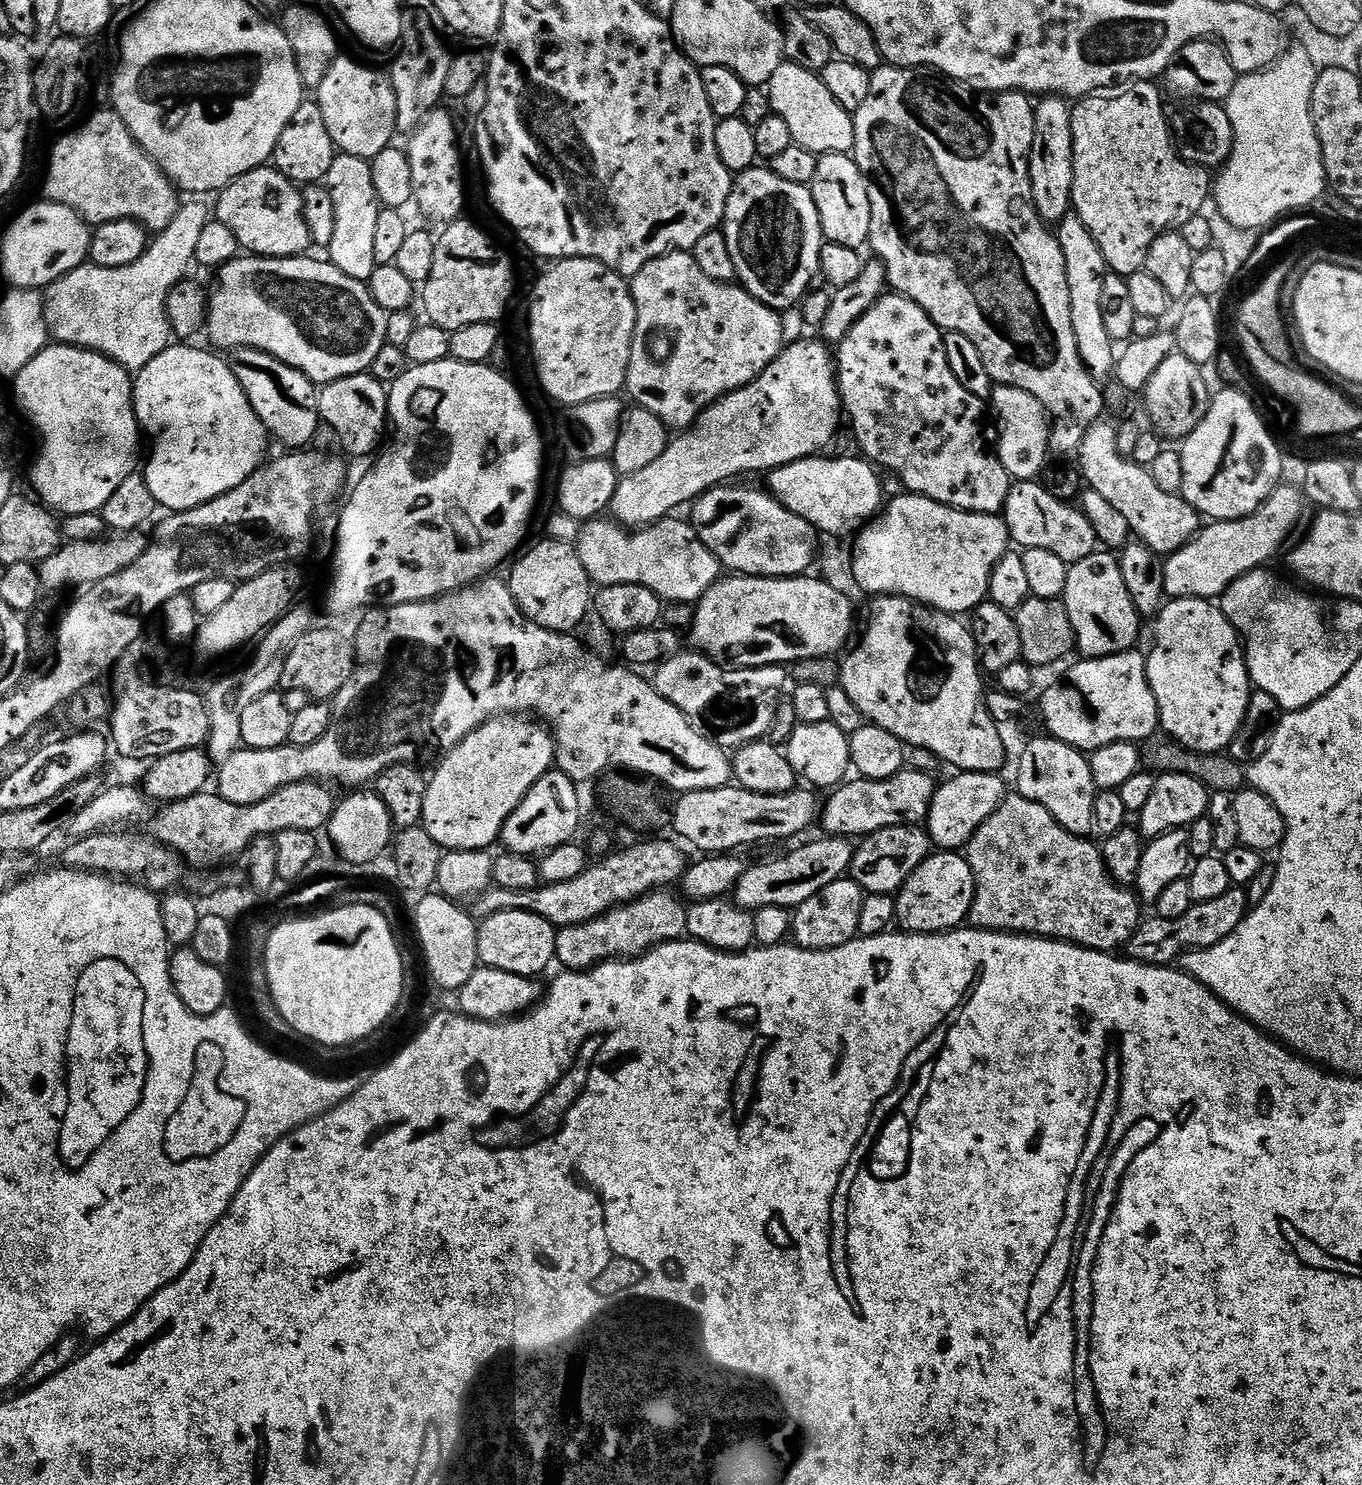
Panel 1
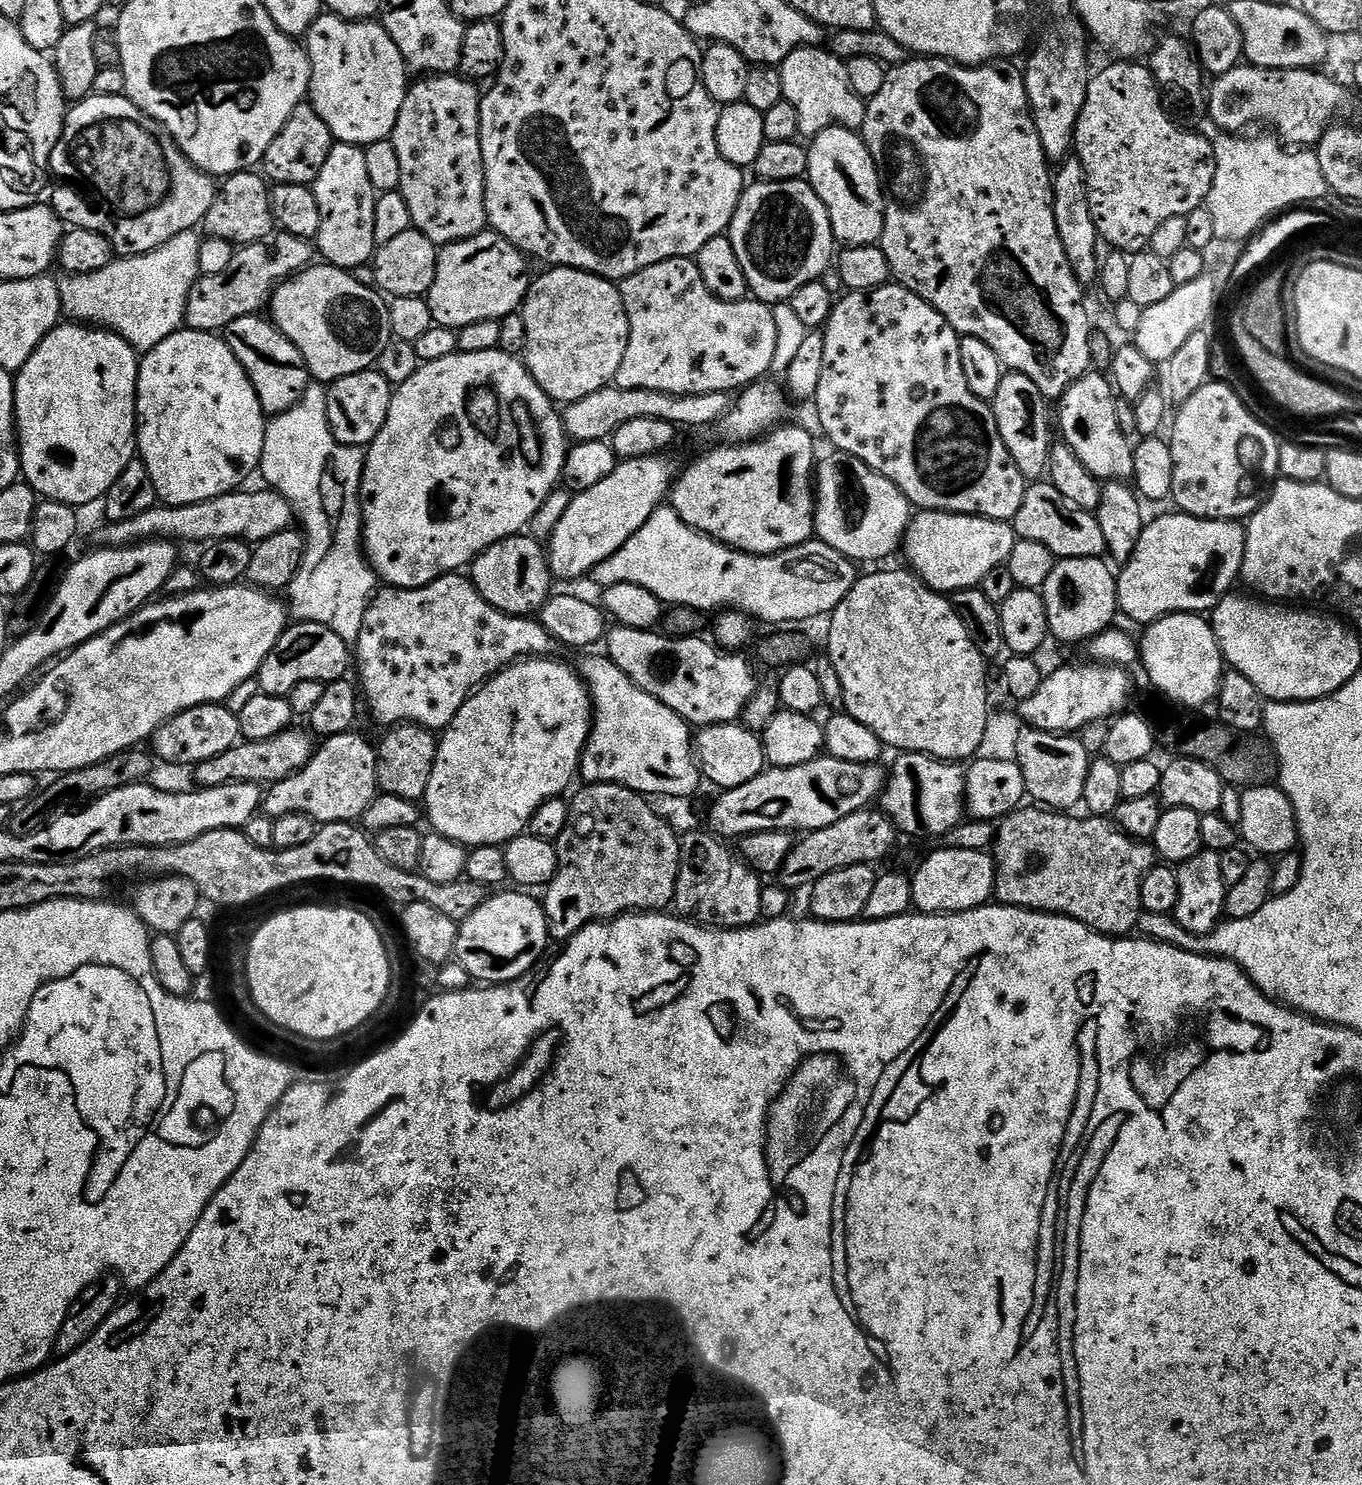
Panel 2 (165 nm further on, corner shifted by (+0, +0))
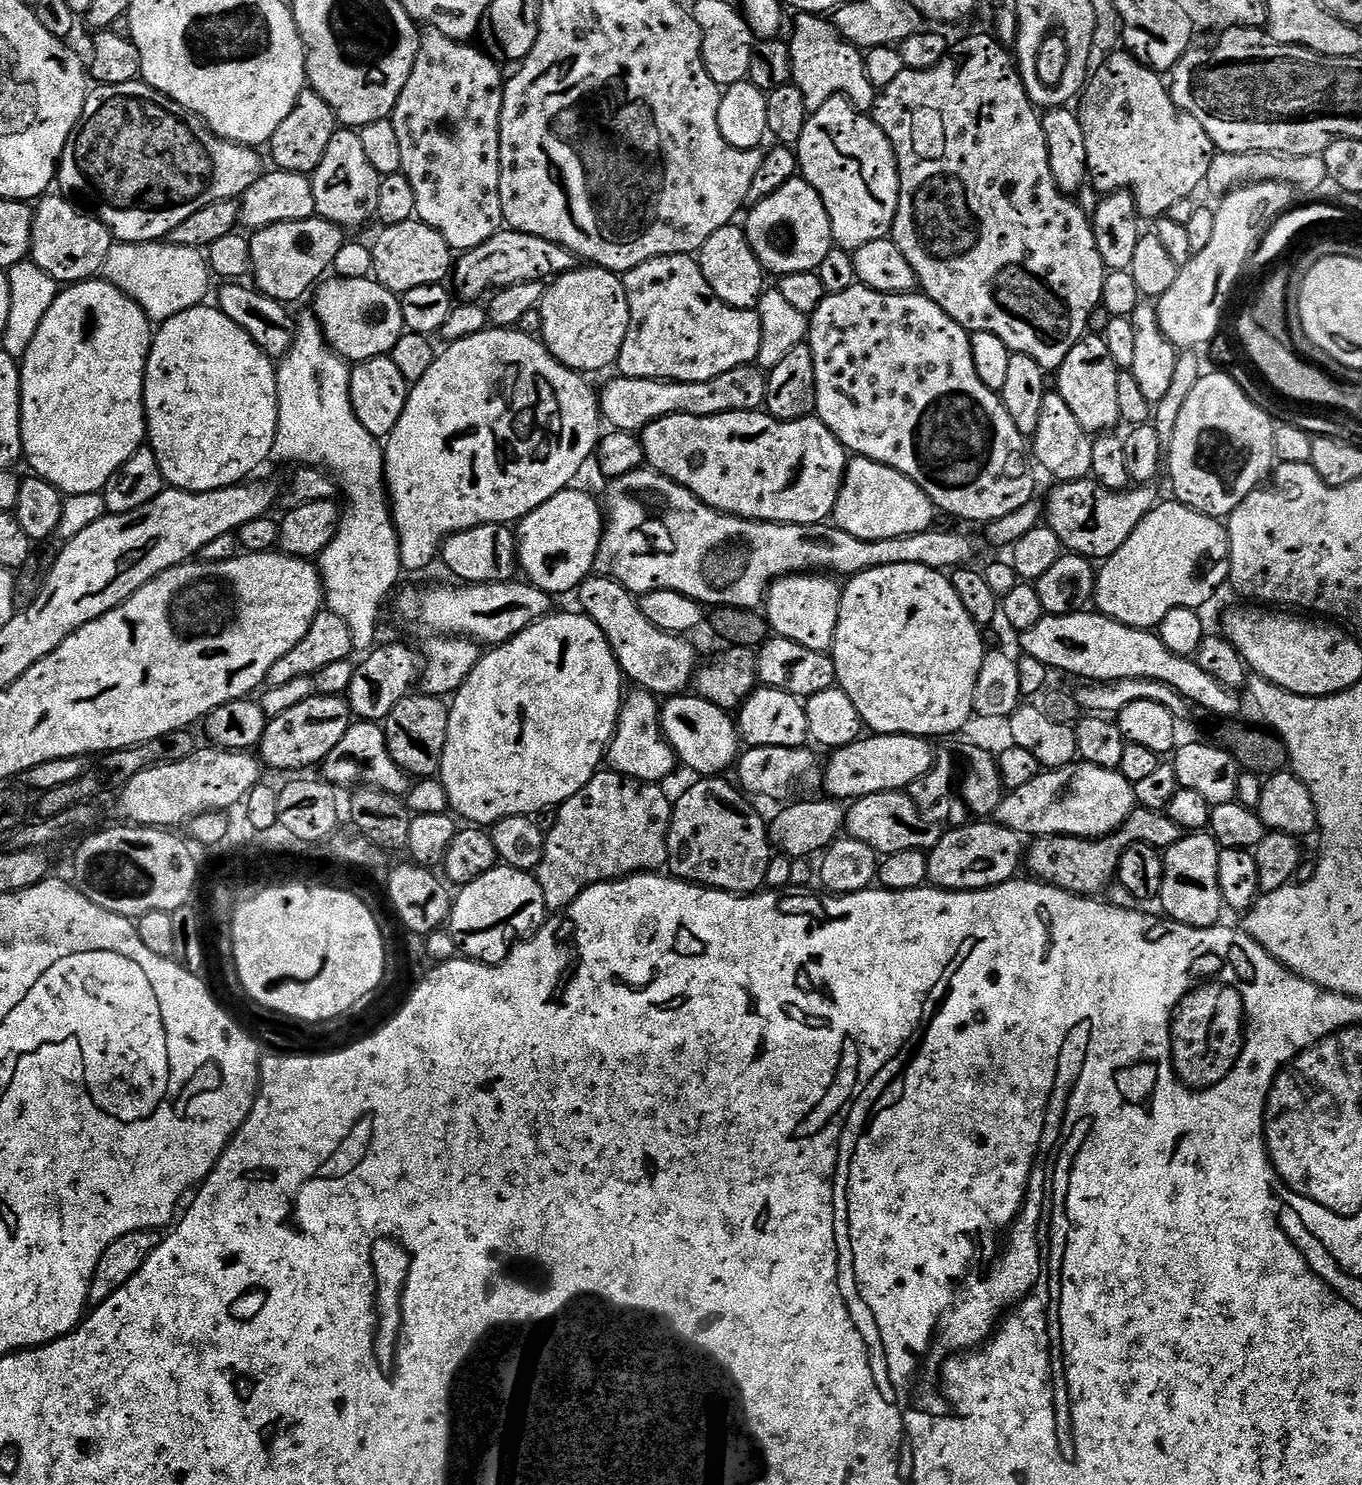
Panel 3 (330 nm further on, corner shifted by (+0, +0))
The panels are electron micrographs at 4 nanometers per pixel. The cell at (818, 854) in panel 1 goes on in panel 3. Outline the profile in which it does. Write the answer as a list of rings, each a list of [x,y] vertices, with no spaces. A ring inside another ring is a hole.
[[[907,791],[879,792],[864,796],[860,800],[851,801],[846,808],[844,827],[847,835],[854,837],[858,842],[866,842],[866,846],[873,848],[881,857],[885,857],[890,854],[898,854],[898,850],[931,850],[940,841],[942,828],[924,816],[927,815],[912,801]]]

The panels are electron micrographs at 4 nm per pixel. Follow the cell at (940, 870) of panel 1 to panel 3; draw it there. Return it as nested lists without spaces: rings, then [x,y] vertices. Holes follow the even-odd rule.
[[[973,822],[970,824],[961,824],[959,826],[952,826],[952,829],[945,831],[940,837],[934,847],[928,852],[928,878],[929,881],[937,888],[945,888],[947,892],[980,892],[984,888],[993,888],[996,884],[1005,884],[1010,879],[1013,879],[1017,875],[1016,872],[1019,868],[1022,868],[1022,857],[1026,852],[1025,841],[1020,837],[1017,832],[1010,830],[1006,826],[997,824],[995,822]]]

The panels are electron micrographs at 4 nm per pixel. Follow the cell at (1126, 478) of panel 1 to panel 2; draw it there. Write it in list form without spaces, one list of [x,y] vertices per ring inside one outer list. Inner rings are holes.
[[[1089,370],[1082,378],[1078,378],[1067,388],[1058,408],[1058,428],[1064,431],[1063,441],[1072,448],[1080,461],[1088,470],[1095,474],[1096,479],[1101,482],[1110,480],[1127,481],[1134,477],[1134,444],[1128,441],[1124,428],[1120,425],[1120,408],[1116,405],[1118,392],[1113,381],[1103,371]]]

